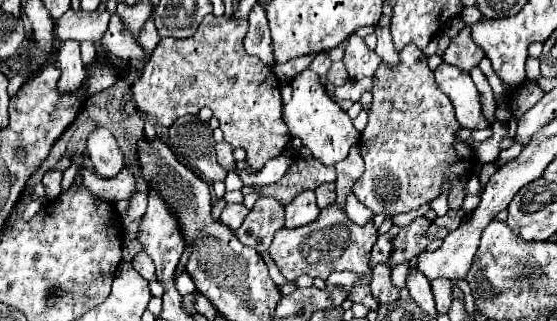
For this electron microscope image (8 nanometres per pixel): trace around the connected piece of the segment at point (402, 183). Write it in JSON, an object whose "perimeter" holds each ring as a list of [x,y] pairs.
{"perimeter":[[[409,45],[399,53],[401,61],[397,67],[389,67],[381,63],[381,67],[375,71],[375,87],[373,87],[373,103],[369,109],[369,123],[361,133],[361,155],[365,161],[365,173],[357,179],[353,185],[355,197],[369,207],[373,213],[381,213],[387,217],[407,213],[411,209],[419,209],[421,205],[433,201],[439,195],[441,183],[445,179],[453,181],[453,187],[449,191],[449,207],[459,211],[465,191],[463,183],[467,181],[475,151],[469,149],[461,139],[457,139],[459,123],[455,119],[453,105],[449,97],[437,87],[433,71],[427,67],[427,57],[421,49]]]}

